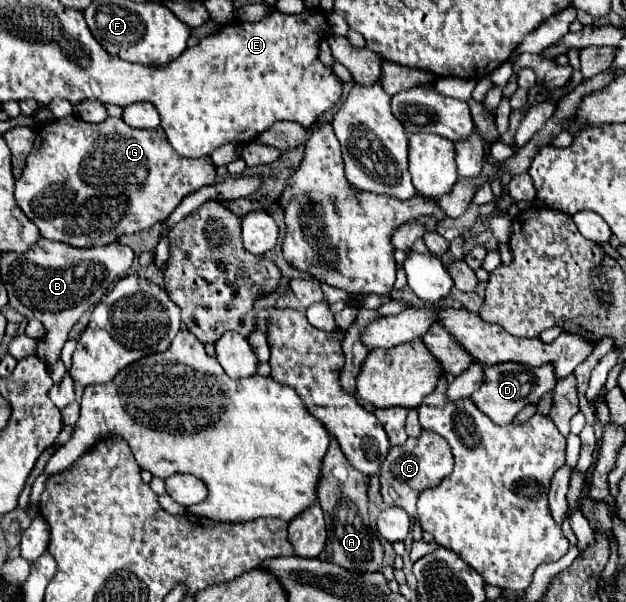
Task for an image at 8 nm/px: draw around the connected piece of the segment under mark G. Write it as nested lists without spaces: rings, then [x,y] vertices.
[[[70,116],[38,128],[36,144],[28,154],[22,178],[16,180],[16,202],[46,240],[64,242],[76,248],[92,248],[106,246],[122,234],[134,234],[164,222],[184,196],[196,192],[196,188],[214,184],[214,178],[216,166],[210,156],[182,158],[168,144],[162,128],[138,130],[124,124],[122,118],[88,124],[78,116]]]

